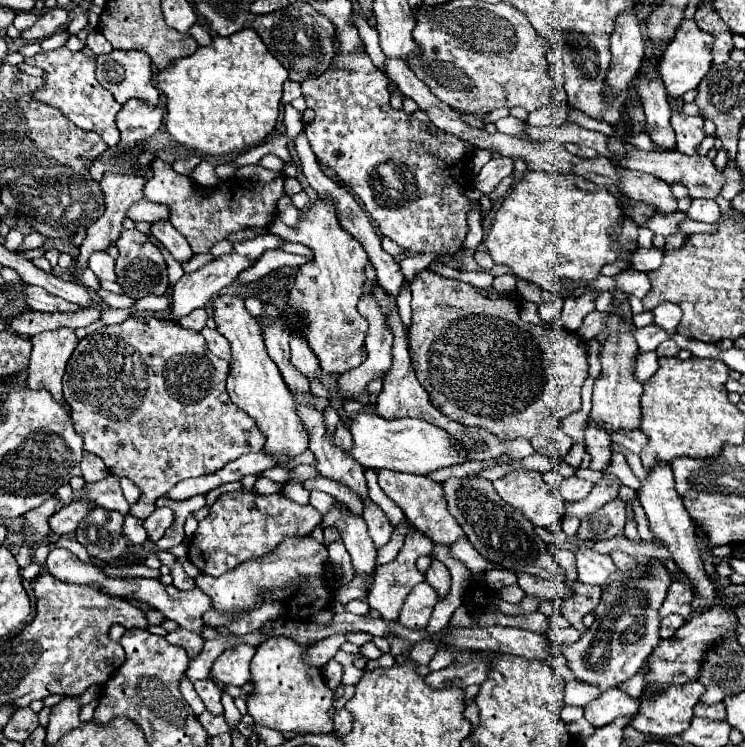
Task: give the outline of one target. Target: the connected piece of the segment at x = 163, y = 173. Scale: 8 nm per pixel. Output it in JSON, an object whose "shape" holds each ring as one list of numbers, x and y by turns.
{"shape":[[162,159,152,163,154,177,144,187,144,197,154,203,170,205,170,223,186,237,194,253,208,253,216,241,226,239,226,235,250,227,268,227,276,217,276,201,284,195,284,177,274,179,272,183,246,181,232,177,222,181,218,187,202,189,192,183,190,177,176,173]]}

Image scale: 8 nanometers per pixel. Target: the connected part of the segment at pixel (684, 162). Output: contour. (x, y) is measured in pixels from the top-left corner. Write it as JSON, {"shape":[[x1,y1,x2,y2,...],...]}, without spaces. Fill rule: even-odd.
{"shape":[[628,145,628,153,620,159,620,163,628,169,638,169,638,171,644,171,644,173,652,173,660,179,664,179,666,183,684,183,688,187,688,193,692,199,714,199,717,197,724,185,724,175,722,171,718,171,714,167,714,163,710,161,710,157,688,157,688,155,682,155,678,151,672,151,672,153,656,153,656,151,642,151,638,147,630,147]]}

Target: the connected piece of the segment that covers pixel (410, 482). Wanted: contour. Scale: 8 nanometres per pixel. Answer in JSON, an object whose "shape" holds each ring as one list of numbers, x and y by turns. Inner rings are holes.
{"shape":[[387,469,378,470,378,483,386,497,390,497,408,517,408,521,418,527,422,533,426,533,434,543,438,545,452,545,456,539,464,537,464,531,458,527,458,521,450,515,446,503,444,503,444,489,442,483,436,483,422,475,406,475]]}

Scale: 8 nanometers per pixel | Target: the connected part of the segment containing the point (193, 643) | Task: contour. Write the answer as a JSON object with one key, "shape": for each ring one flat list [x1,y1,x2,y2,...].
{"shape":[[182,627,178,631,168,633,166,641,172,643,172,645,178,645,182,649,186,649,186,653,188,653,190,659,194,659,202,651,202,647,204,647,204,639,200,635,194,635,194,633,190,633,190,631,182,629]]}

